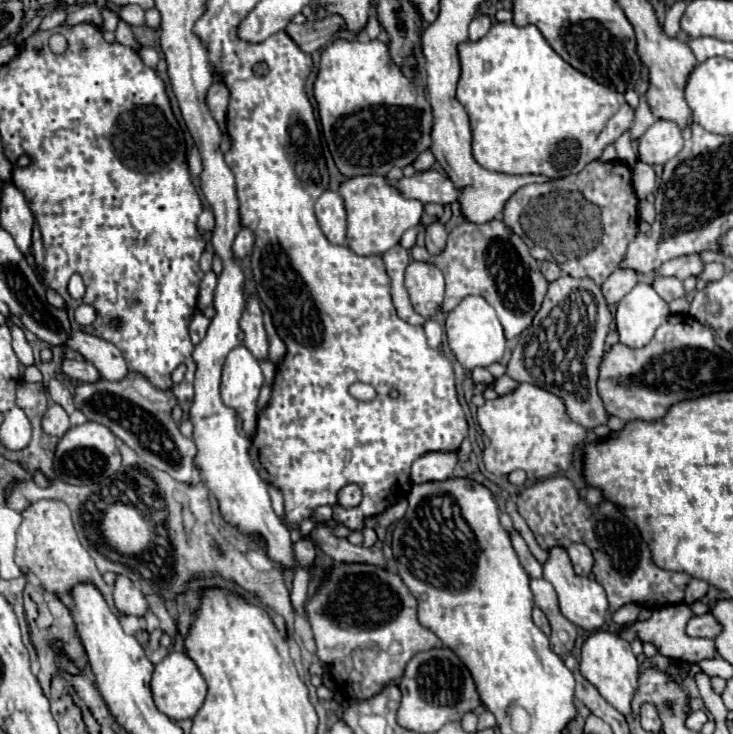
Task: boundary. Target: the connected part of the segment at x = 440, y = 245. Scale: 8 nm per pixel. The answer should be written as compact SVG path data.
M440 221L426 227L426 249L430 255L440 255L446 247L448 233Z

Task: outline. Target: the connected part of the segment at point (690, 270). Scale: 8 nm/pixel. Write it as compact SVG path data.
M682 255L682 257L676 257L676 259L670 259L668 263L664 263L656 275L660 277L678 277L680 281L688 279L688 277L694 277L702 271L702 261L698 255Z

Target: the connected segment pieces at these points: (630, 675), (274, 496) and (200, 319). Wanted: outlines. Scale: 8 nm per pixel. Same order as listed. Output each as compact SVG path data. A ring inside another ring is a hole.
M596 631L582 645L580 673L600 691L600 695L616 707L622 715L632 711L632 697L638 689L638 661L630 649L630 643L620 639L618 633Z
M270 485L269 487L269 495L271 497L272 508L278 517L282 517L284 513L284 501L282 497L282 493L276 487Z
M198 309L198 311L192 315L192 321L190 321L190 337L192 337L192 343L194 343L194 345L198 345L198 343L206 337L208 325L210 325L210 319Z

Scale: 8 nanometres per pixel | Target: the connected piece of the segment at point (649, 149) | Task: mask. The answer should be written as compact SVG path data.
M658 119L640 137L638 157L642 163L648 165L664 165L680 153L682 145L684 145L682 131L676 127L676 123Z

